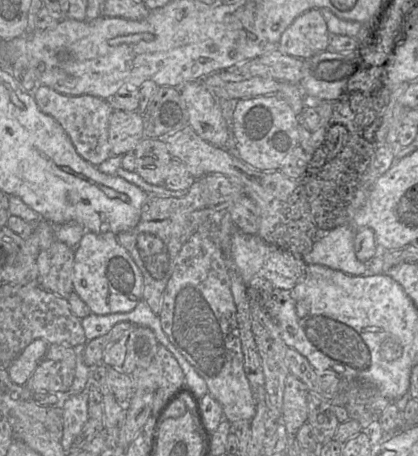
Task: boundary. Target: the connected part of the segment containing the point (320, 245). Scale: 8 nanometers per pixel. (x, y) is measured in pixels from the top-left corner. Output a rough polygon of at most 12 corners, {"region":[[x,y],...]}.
{"region":[[351,227],[319,233],[302,260],[350,276],[368,267],[354,259]]}

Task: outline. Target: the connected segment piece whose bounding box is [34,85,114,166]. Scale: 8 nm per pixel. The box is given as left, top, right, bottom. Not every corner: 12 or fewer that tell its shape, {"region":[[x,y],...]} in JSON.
{"region":[[45,85],[34,98],[63,127],[83,159],[111,156],[114,110],[91,95]]}

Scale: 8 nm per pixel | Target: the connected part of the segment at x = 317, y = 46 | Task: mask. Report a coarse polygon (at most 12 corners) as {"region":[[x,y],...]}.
{"region":[[317,9],[300,14],[277,51],[300,59],[324,51],[329,35]]}

